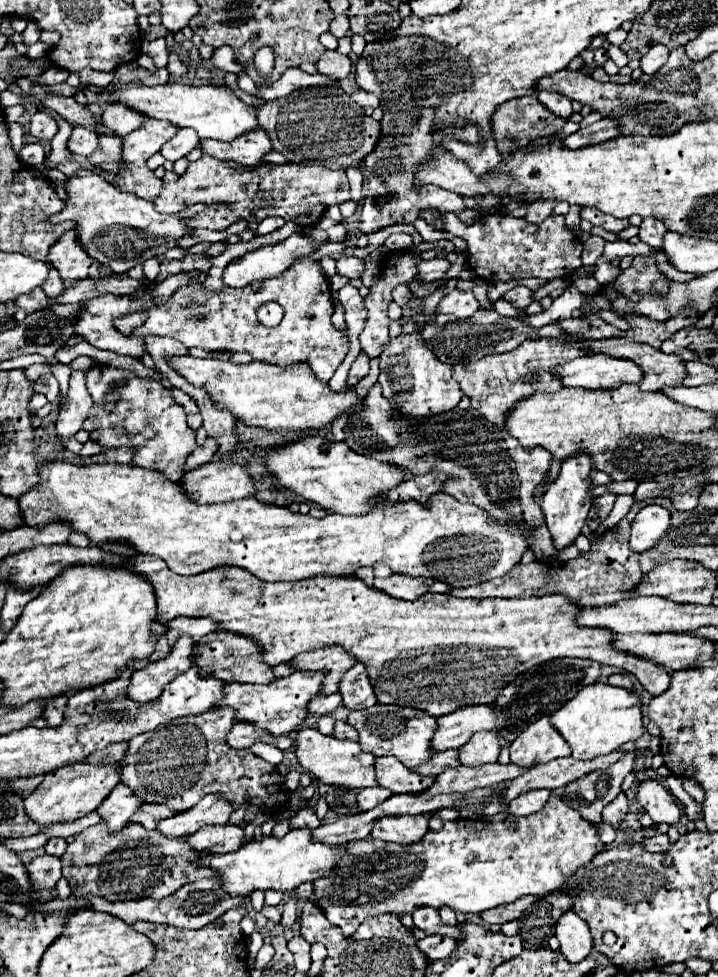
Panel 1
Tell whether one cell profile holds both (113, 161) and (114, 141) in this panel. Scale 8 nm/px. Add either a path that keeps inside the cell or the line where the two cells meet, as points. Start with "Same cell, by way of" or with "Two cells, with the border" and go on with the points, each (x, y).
Same cell, by way of (113, 151)

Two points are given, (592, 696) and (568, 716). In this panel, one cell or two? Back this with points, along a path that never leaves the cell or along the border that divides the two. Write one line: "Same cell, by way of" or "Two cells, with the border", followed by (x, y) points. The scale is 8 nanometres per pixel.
Same cell, by way of (582, 707)

